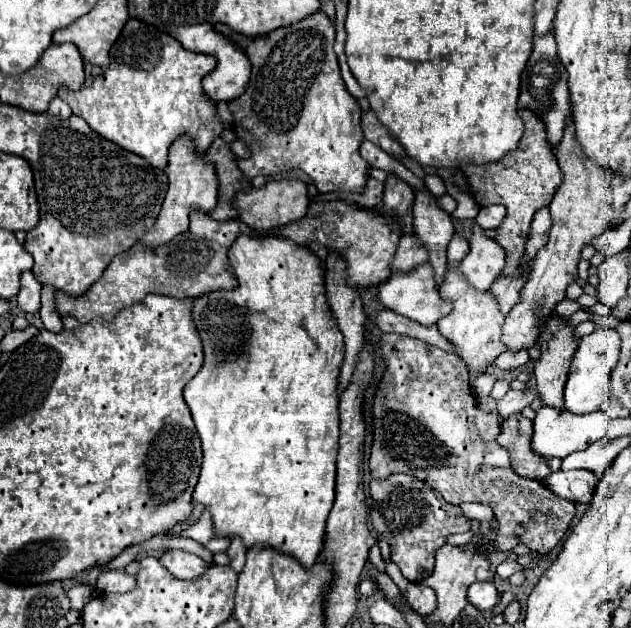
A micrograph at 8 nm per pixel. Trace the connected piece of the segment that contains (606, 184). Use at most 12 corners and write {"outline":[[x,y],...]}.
{"outline":[[576,143],[554,155],[564,173],[502,341],[530,349],[540,321],[576,281],[580,251],[608,229],[610,171]]}

